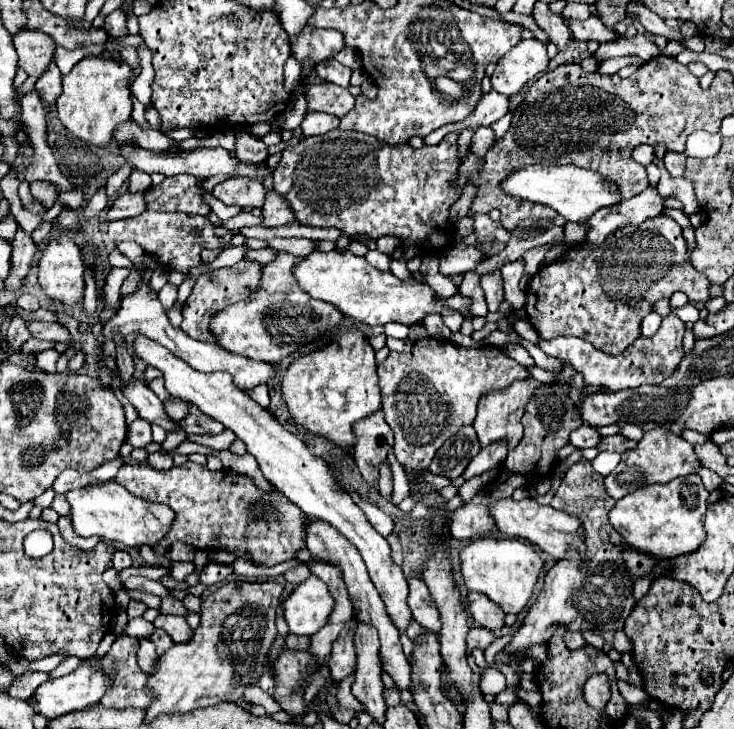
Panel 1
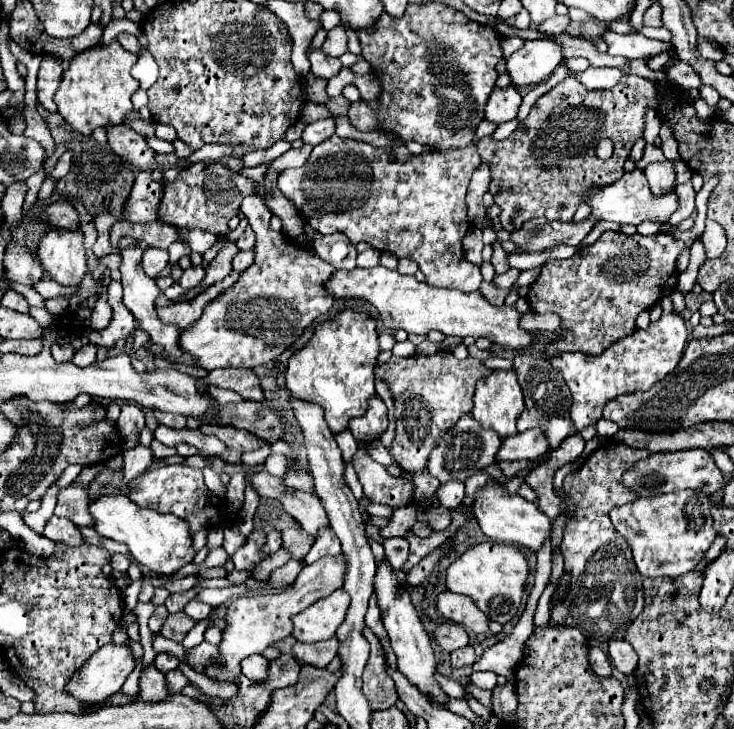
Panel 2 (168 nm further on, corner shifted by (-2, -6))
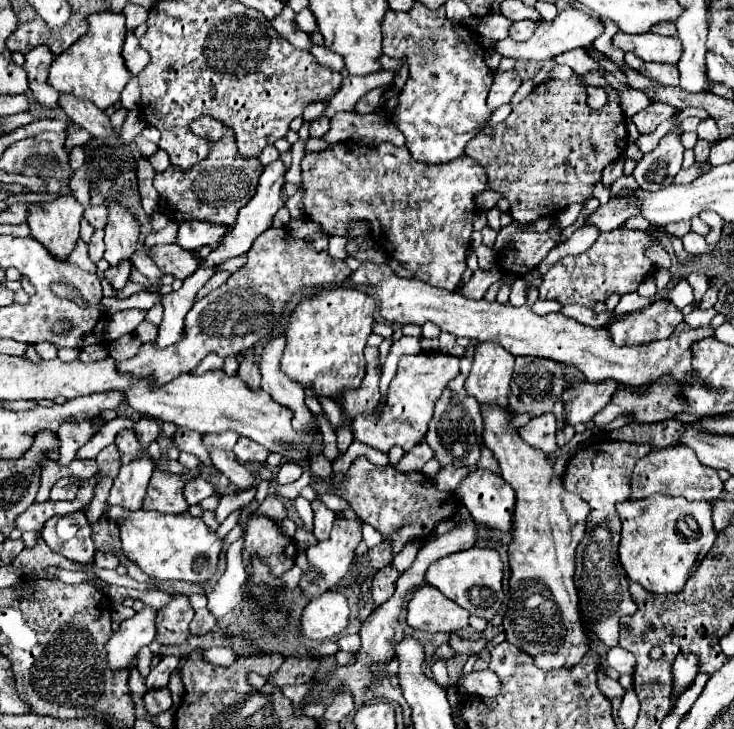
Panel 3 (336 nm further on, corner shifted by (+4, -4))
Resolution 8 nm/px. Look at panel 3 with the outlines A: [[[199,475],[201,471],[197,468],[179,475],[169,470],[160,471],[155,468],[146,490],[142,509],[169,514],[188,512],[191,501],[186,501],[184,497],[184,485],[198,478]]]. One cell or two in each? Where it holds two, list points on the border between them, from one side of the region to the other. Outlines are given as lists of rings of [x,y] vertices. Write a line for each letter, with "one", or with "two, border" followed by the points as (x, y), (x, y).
A: one

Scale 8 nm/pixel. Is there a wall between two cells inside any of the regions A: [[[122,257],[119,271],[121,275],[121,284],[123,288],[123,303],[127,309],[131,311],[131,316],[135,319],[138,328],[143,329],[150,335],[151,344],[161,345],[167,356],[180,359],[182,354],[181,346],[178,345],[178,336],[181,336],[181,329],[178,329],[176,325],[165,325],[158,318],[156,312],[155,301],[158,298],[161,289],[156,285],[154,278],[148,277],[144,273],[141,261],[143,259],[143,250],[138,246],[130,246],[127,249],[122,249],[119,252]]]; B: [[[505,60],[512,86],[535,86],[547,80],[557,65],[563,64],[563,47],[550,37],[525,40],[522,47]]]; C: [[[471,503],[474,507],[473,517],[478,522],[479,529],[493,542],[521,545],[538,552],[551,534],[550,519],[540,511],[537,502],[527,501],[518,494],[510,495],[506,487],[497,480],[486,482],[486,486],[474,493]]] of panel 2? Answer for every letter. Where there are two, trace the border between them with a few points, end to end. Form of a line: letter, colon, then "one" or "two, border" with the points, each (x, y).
A: one
B: one
C: one

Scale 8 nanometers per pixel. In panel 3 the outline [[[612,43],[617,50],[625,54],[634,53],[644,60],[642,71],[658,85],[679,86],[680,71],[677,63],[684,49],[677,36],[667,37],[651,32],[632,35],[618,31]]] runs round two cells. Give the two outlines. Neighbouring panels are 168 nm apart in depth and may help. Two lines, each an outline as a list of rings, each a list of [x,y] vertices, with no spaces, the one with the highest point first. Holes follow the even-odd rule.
[[[618,31],[612,38],[612,43],[617,50],[625,54],[634,53],[644,62],[677,64],[684,52],[677,36],[667,37],[651,32],[632,35]]]
[[[645,62],[642,71],[658,85],[679,86],[680,84],[680,71],[677,64]]]

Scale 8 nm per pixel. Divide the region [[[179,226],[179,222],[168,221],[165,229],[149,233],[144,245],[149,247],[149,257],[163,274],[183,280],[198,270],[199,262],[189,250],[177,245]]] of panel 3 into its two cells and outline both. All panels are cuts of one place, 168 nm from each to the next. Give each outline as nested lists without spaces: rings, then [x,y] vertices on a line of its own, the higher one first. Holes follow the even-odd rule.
[[[168,221],[165,229],[162,229],[157,233],[149,233],[148,236],[146,236],[147,238],[145,239],[144,245],[152,248],[158,245],[176,244],[179,226],[179,222]]]
[[[177,243],[149,248],[148,255],[163,274],[169,274],[180,280],[190,277],[199,267],[198,260],[190,254],[190,251],[179,247]]]

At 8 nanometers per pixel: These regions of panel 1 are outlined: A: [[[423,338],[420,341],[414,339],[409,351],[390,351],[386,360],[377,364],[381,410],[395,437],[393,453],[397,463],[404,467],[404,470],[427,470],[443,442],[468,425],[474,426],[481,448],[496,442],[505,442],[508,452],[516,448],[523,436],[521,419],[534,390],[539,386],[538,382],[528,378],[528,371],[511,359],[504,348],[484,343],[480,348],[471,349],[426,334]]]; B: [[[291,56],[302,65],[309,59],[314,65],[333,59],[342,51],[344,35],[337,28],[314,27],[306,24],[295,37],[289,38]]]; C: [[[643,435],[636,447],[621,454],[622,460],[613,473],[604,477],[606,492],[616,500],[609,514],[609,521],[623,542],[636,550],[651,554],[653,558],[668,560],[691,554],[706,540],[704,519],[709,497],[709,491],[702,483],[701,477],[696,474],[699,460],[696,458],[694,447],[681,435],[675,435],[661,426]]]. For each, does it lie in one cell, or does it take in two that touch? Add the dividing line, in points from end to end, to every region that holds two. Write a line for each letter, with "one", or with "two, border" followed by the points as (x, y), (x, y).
A: two, border (527, 378), (518, 379), (499, 390), (487, 392), (477, 402), (473, 425)
B: one
C: two, border (695, 472), (676, 476), (667, 482), (655, 482), (644, 485), (628, 492), (616, 501)

